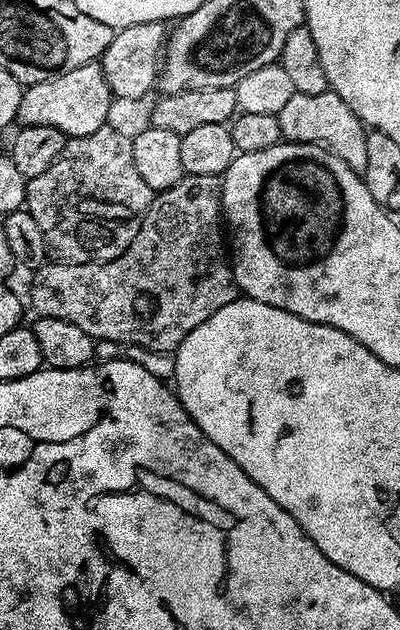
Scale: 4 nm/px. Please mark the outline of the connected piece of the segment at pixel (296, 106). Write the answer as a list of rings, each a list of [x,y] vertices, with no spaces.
[[[332,91],[323,95],[303,95],[294,93],[291,99],[287,99],[287,104],[283,106],[283,111],[277,113],[279,119],[279,131],[286,141],[295,143],[311,143],[331,151],[351,171],[364,175],[367,171],[367,126],[339,99],[339,95]]]

